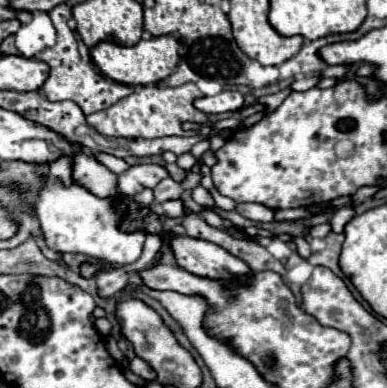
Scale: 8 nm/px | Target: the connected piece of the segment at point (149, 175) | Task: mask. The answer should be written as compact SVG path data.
M141 164L131 166L127 172L119 174L119 190L125 196L135 196L143 188L155 188L163 178L167 178L167 170L157 164Z

